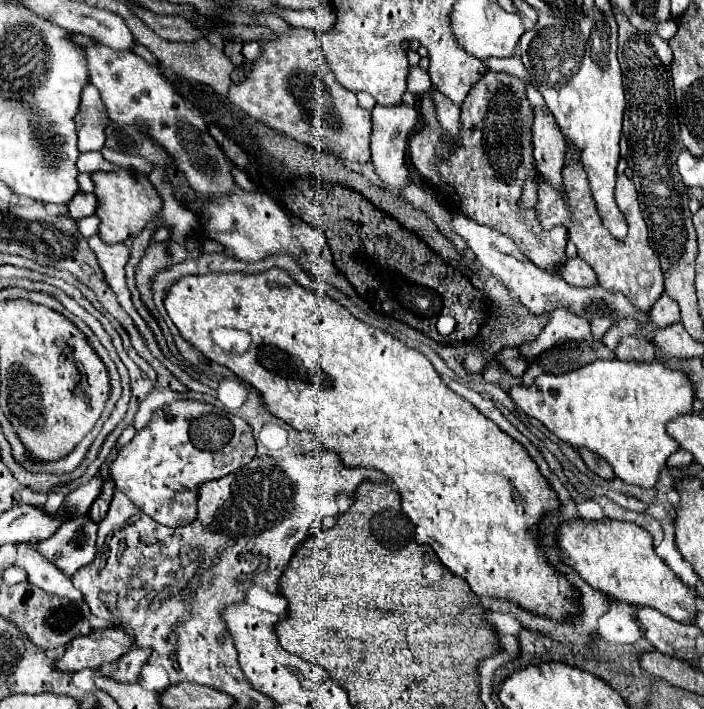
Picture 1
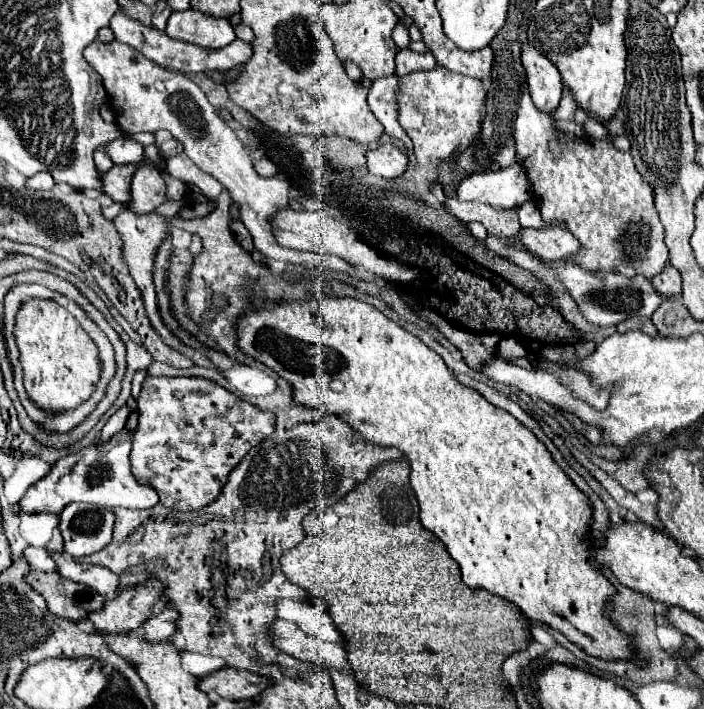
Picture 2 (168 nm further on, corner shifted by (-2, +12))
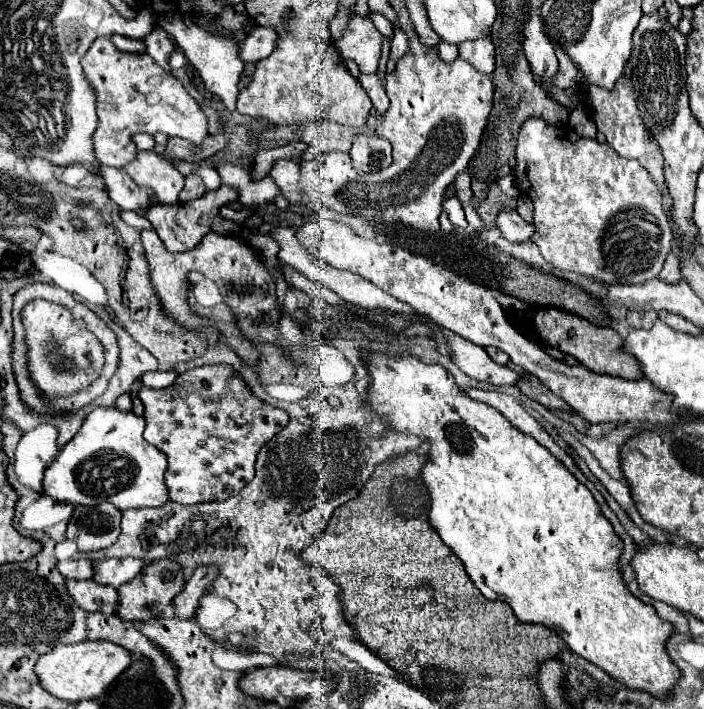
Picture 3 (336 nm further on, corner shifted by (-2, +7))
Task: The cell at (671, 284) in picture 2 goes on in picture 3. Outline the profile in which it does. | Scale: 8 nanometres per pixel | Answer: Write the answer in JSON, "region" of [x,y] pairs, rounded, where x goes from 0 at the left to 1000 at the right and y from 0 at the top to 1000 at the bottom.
{"region":[[[949,357],[935,394],[946,396],[946,399],[963,399],[963,394],[969,394],[969,388],[966,388],[966,368],[963,368],[963,362],[957,357]]]}

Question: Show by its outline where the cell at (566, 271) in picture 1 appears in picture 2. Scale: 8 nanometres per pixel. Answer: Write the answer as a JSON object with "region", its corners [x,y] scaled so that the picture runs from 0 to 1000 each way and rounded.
{"region":[[[739,322],[736,333],[741,333],[741,344],[747,344],[747,350],[773,370],[801,367],[824,353],[824,341],[815,339],[810,327],[795,322]]]}

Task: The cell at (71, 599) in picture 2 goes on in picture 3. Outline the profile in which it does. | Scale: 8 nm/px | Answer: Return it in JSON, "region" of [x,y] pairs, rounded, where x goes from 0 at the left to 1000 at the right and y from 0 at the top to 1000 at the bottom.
{"region":[[[94,819],[97,836],[111,850],[111,856],[125,862],[142,862],[151,853],[168,856],[168,834],[156,825],[145,825],[136,819]]]}

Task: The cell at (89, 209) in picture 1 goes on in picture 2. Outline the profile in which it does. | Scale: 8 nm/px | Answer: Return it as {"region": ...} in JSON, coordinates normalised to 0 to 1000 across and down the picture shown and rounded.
{"region":[[[196,231],[159,234],[159,240],[145,248],[145,271],[173,288],[173,282],[179,282],[179,271],[185,268],[185,248],[190,245],[190,237],[196,237]]]}

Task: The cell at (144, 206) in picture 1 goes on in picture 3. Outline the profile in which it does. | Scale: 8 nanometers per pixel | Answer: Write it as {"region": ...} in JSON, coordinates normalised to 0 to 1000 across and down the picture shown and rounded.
{"region":[[[196,213],[193,224],[179,233],[182,247],[196,261],[213,261],[224,272],[227,286],[253,286],[253,272],[261,264],[261,247],[244,227],[219,213]]]}

